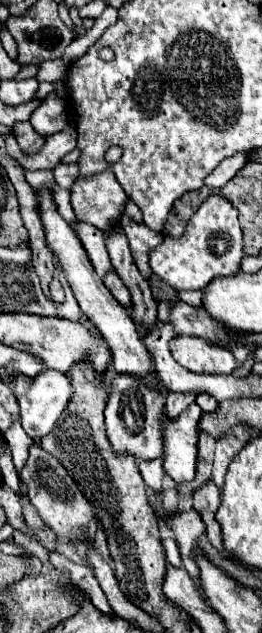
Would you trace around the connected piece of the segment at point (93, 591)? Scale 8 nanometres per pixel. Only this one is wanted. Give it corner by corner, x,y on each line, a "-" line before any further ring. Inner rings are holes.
58,552
50,553
49,560
55,568
64,570
63,572
72,580
72,582
88,594
92,604
98,610
102,613
115,615
108,603
107,597
89,567
75,564

